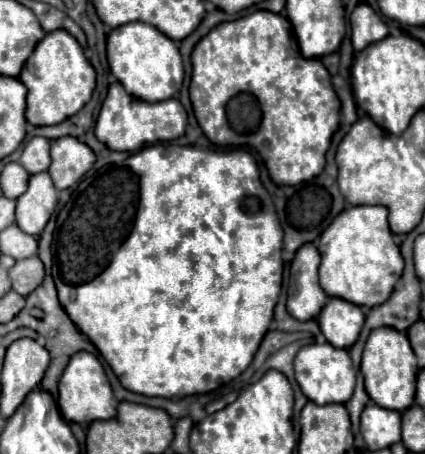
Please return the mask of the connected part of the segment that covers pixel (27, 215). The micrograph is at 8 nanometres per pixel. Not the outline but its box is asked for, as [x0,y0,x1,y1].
[16,173,58,235]

